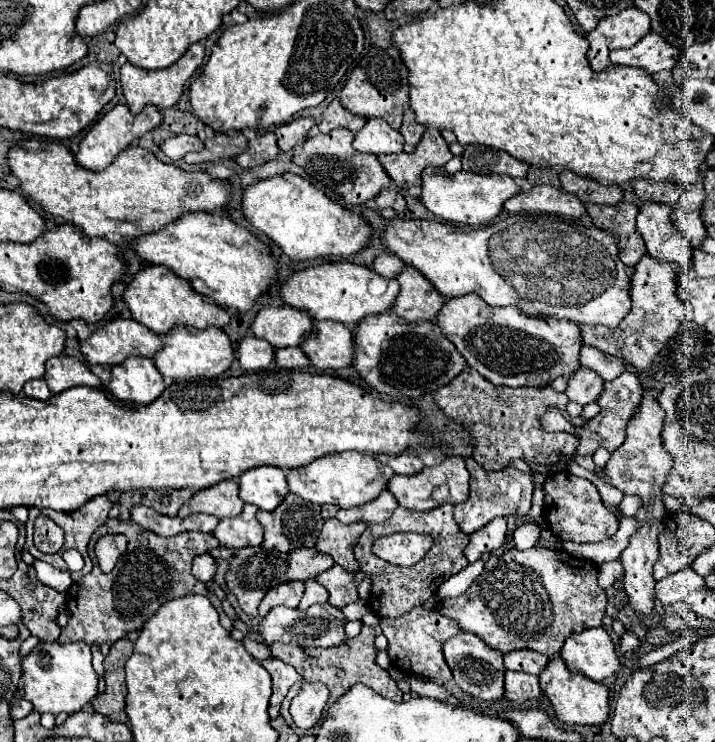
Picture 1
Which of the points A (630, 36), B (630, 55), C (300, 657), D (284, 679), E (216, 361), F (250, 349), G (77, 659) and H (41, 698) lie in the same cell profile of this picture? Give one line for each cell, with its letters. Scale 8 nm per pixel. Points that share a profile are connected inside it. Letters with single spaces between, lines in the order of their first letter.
A
B
C
D
E
F
G H

